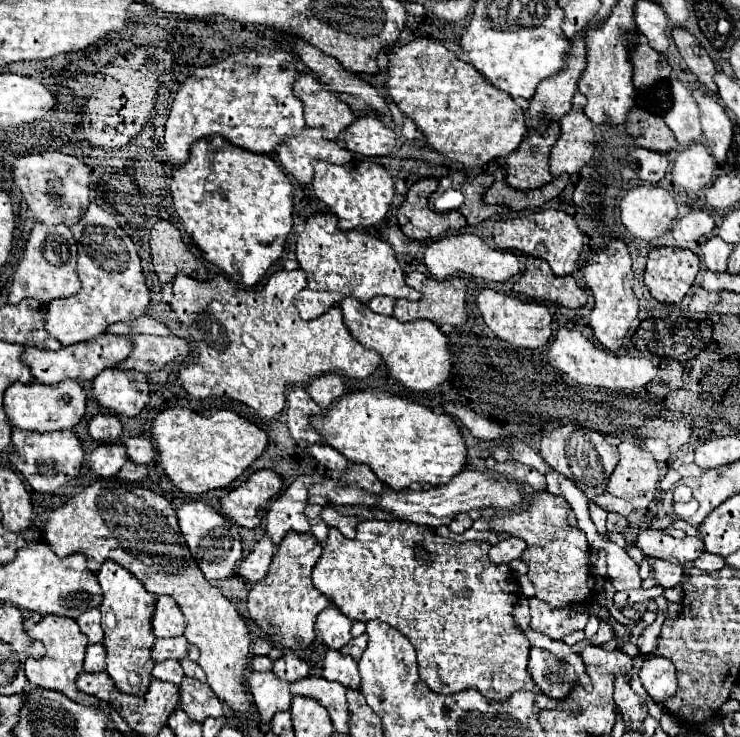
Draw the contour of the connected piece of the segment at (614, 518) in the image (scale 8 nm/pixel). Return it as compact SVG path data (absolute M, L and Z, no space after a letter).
M608 513L608 523L606 523L608 531L618 531L618 533L626 533L628 529L628 521L618 515L618 513Z

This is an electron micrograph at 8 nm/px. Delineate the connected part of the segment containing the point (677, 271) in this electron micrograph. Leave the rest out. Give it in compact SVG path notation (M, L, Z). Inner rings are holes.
M654 247L646 259L644 281L660 303L678 303L684 299L700 269L698 257L688 249Z

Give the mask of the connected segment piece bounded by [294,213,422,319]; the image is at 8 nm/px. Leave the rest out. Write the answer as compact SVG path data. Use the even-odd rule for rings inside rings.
M316 213L306 221L296 242L296 260L308 277L306 289L294 299L302 319L316 319L346 297L356 297L362 303L368 303L378 295L410 301L422 297L404 283L404 271L386 241L380 241L366 231L340 231L334 223L334 215L328 213Z

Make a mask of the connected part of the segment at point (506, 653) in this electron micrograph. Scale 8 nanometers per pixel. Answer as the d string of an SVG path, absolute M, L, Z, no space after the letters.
M358 525L358 535L356 539L346 539L338 529L330 529L326 547L322 557L318 559L318 563L314 565L312 571L312 583L320 589L320 593L324 593L328 599L332 599L332 603L352 621L362 621L368 623L370 619L380 619L392 627L396 627L400 633L404 633L408 637L408 641L414 645L416 655L418 655L418 667L420 667L420 677L422 681L434 691L434 693L442 693L442 695L452 695L464 689L476 689L480 691L486 699L492 701L506 701L514 691L538 691L538 687L534 685L530 673L528 673L528 651L530 651L530 643L526 641L526 637L522 635L522 631L514 625L512 619L512 609L514 603L518 601L518 579L516 575L508 569L508 565L494 565L488 559L488 551L490 551L490 543L488 541L464 541L464 543L456 543L454 539L450 539L450 545L444 545L444 539L434 535L430 529L424 529L422 539L410 543L410 547L406 545L406 541L396 539L396 537L386 537L382 533L378 533L378 529L382 531L382 527L370 527L372 531L362 531L362 525Z

